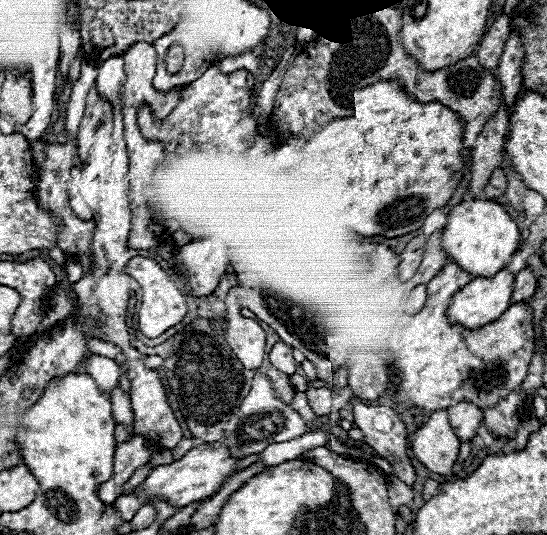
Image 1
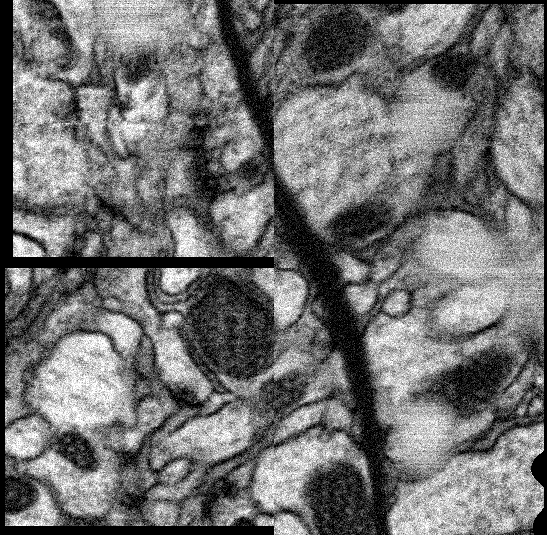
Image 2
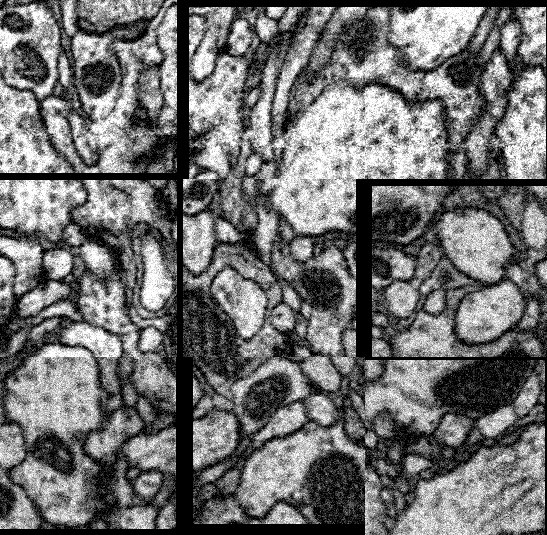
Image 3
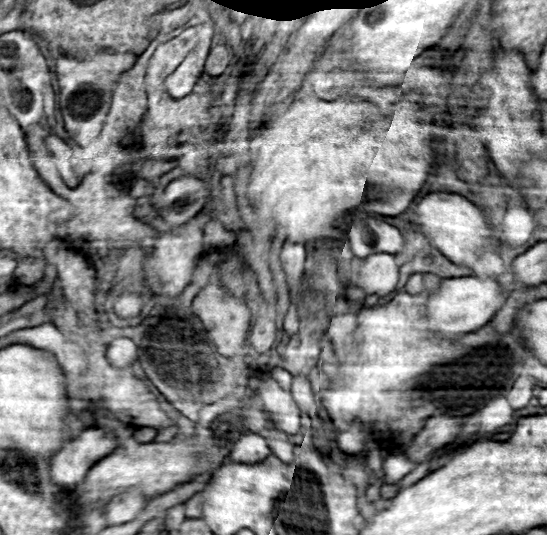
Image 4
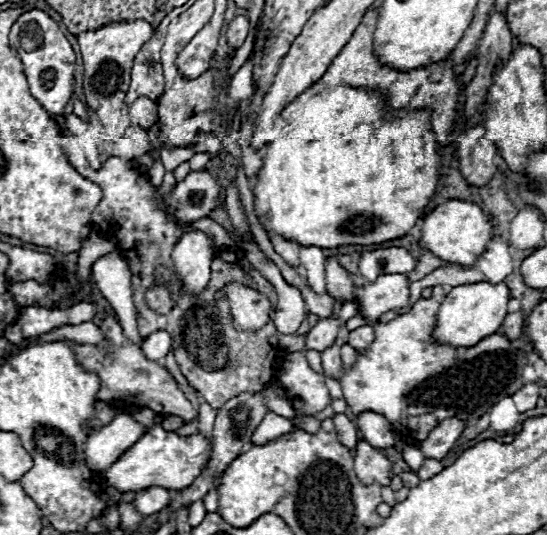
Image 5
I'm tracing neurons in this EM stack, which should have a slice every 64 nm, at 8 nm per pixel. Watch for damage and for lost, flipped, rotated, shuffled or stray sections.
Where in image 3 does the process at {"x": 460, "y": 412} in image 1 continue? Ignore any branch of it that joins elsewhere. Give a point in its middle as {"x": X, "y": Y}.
{"x": 454, "y": 430}

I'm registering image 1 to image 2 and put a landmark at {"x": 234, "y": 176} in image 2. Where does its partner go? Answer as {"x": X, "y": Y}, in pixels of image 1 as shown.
{"x": 187, "y": 231}

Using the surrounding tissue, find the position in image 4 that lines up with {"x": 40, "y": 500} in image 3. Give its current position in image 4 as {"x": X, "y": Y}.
{"x": 6, "y": 524}

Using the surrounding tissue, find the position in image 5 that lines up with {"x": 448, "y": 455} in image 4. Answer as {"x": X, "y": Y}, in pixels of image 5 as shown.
{"x": 458, "y": 455}

